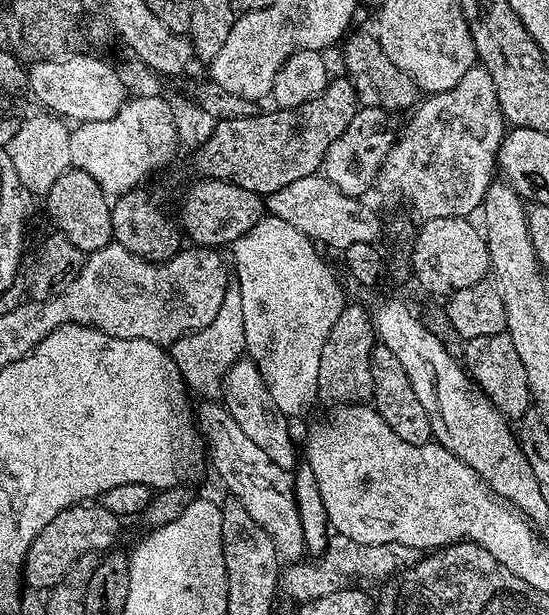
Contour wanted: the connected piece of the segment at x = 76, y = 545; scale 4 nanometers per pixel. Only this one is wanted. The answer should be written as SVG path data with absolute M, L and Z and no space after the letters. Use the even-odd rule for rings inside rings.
M85 501L77 503L75 507L67 507L46 529L34 537L34 541L28 550L28 557L24 560L23 578L32 587L37 587L41 593L47 592L63 581L64 574L82 557L82 553L108 553L117 546L116 538L120 535L121 516L110 513L99 502Z

